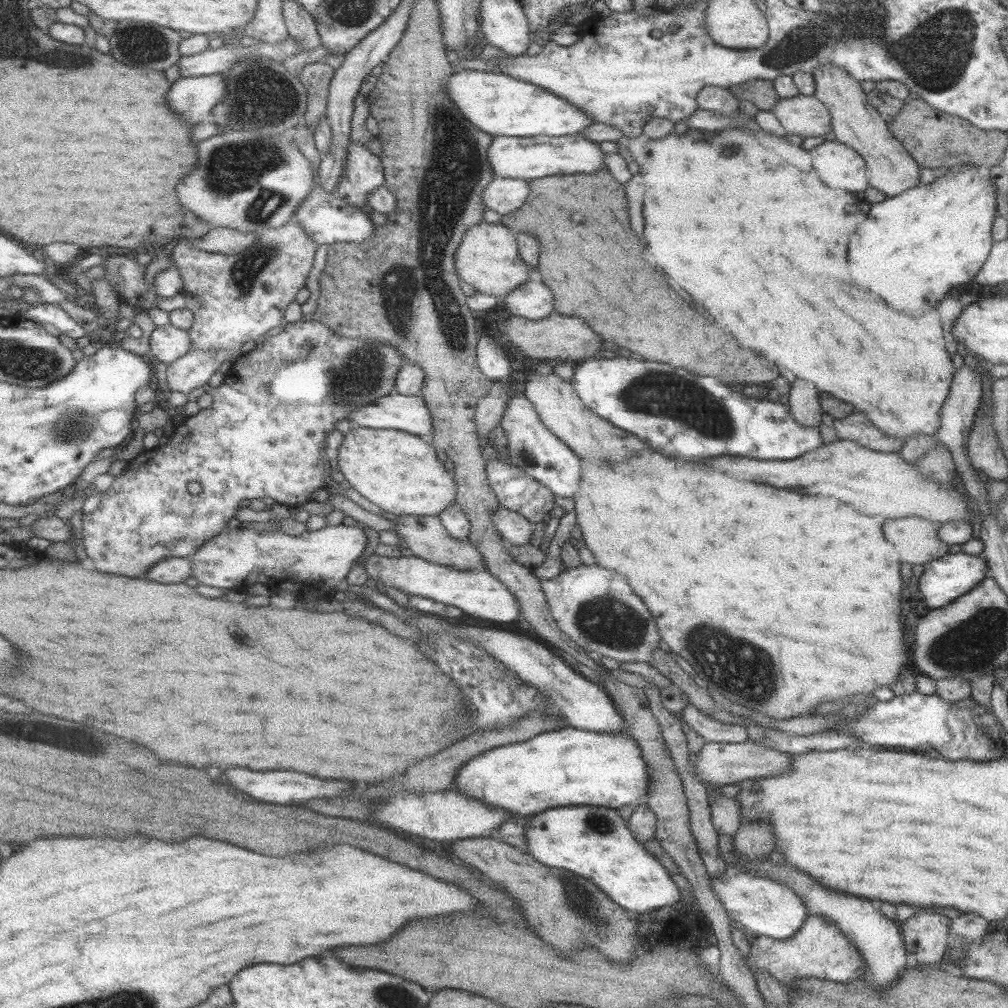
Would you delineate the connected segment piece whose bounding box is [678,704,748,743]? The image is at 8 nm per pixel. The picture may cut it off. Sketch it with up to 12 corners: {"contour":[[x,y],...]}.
{"contour":[[688,704],[680,720],[708,742],[747,740],[744,726],[720,722]]}

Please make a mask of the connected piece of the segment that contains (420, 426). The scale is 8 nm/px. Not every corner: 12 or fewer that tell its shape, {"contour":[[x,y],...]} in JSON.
{"contour":[[399,392],[348,414],[354,424],[430,438],[431,408]]}

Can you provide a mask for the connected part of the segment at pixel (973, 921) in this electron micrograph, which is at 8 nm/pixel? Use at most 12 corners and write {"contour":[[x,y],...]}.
{"contour":[[975,913],[949,921],[945,949],[956,964],[965,941],[979,944],[988,921]]}

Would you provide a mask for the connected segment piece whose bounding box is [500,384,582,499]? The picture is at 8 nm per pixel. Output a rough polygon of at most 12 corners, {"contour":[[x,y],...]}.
{"contour":[[521,384],[500,425],[510,460],[573,499],[582,458]]}

